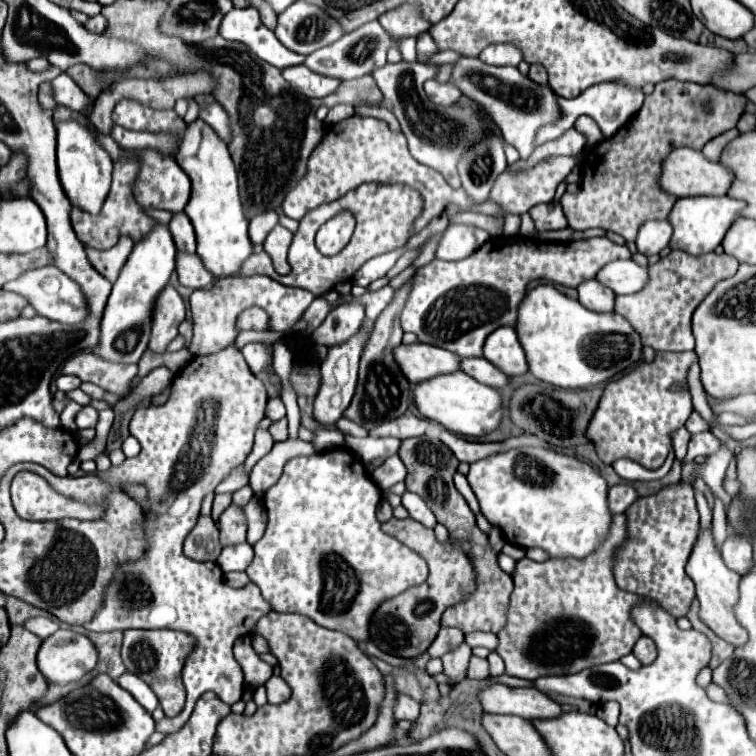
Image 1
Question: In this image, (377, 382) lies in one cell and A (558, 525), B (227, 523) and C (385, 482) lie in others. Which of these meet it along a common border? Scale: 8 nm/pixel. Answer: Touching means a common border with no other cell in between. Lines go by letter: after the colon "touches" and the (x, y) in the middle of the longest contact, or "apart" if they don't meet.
A: apart
B: apart
C: apart

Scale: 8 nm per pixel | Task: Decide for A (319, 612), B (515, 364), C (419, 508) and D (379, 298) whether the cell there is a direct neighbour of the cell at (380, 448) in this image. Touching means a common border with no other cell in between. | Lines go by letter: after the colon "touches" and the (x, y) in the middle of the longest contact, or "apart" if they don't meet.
A: touches (354, 455)
B: apart
C: apart
D: apart

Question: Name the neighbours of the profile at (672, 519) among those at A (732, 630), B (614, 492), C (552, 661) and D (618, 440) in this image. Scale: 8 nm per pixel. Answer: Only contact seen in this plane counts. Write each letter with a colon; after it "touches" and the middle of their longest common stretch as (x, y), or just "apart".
A: touches (688, 560)
B: touches (631, 504)
C: touches (613, 563)
D: apart

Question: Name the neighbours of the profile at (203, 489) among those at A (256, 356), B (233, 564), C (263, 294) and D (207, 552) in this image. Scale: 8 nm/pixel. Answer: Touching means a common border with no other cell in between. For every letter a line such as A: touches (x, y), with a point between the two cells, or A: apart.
A: touches (247, 365)
B: touches (220, 568)
C: touches (214, 352)
D: touches (184, 542)

